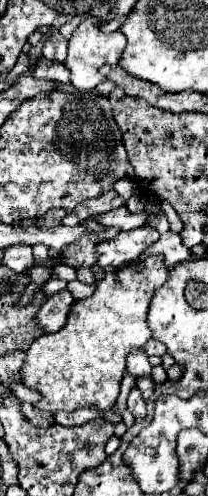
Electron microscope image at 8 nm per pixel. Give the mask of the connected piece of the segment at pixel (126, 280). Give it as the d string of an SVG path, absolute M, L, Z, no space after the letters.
M161 255L149 257L149 259L145 261L145 267L125 267L125 269L121 269L117 275L105 275L99 283L95 283L97 289L95 289L93 297L81 299L81 301L77 301L77 303L73 305L73 309L71 309L71 313L69 313L69 319L67 319L67 323L65 323L65 327L63 327L61 331L49 333L49 335L45 335L45 337L41 335L41 337L29 347L29 351L25 353L25 361L23 361L23 365L21 365L19 375L21 375L21 383L23 383L25 387L29 387L29 389L33 389L33 391L37 391L37 393L41 395L41 399L33 403L33 407L35 407L37 413L55 415L57 411L75 411L75 409L81 409L81 407L99 407L99 409L103 409L103 411L113 409L113 405L117 403L117 397L119 397L119 385L121 385L121 377L123 377L123 371L125 371L125 357L129 355L129 351L131 351L133 347L143 347L143 345L151 339L151 329L147 327L149 301L151 301L151 297L153 297L153 291L155 291L157 287L161 287L161 285L167 281L167 277L169 277L169 267L165 267Z

